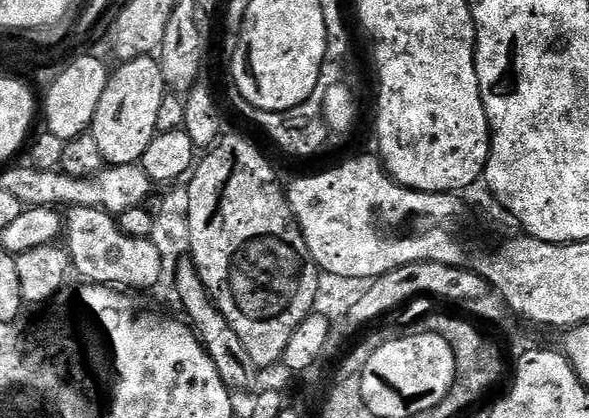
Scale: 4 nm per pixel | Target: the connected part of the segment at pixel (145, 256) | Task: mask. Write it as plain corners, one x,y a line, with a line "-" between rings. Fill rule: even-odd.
71,207
65,213
65,245
71,254
74,272
92,285
151,289
160,284
161,252
146,237
130,237
119,228
118,220
103,209

